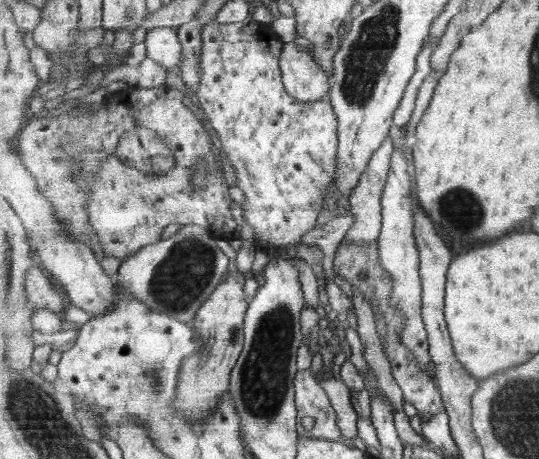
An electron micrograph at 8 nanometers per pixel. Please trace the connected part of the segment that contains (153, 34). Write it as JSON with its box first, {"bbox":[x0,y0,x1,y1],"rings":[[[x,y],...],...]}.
{"bbox":[144,27,183,72],"rings":[[[155,27],[150,29],[144,40],[147,55],[163,67],[176,72],[183,46],[179,39],[179,32],[174,27]]]}

